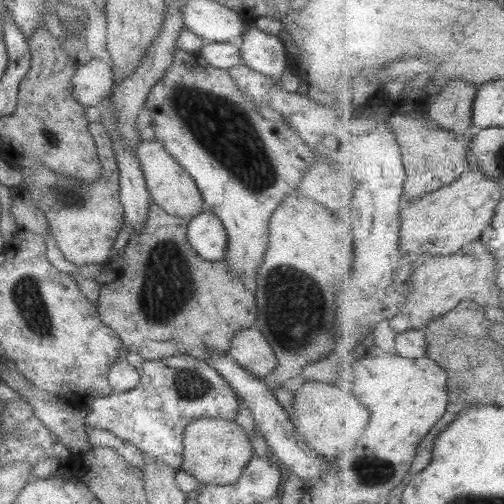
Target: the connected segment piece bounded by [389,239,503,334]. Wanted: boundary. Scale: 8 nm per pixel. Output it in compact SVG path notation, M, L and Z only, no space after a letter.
M480 239L466 244L463 250L449 257L418 256L412 272L412 291L408 301L405 301L405 307L389 321L390 327L397 334L420 331L465 301L478 303L481 307L501 308L502 293L497 287L496 280L496 261L493 252Z

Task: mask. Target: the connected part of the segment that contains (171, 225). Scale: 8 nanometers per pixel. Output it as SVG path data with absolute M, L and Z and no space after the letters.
M151 202L143 228L129 236L121 258L109 257L109 264L103 266L95 278L101 287L95 304L100 322L117 334L129 352L138 354L143 360L187 354L206 361L209 351L228 353L232 336L255 325L254 294L243 287L240 275L234 274L223 259L207 261L197 255L186 240L187 224L188 219L168 215Z

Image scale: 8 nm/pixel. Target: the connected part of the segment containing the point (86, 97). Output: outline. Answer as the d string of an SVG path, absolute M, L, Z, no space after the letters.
M101 59L76 66L70 83L74 99L84 107L98 107L115 86L111 68Z

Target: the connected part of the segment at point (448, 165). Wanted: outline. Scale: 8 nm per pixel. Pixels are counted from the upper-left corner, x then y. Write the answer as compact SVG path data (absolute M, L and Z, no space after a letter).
M393 115L388 119L389 127L401 145L401 154L404 156L406 179L404 182L404 203L415 201L427 193L450 185L464 172L473 168L467 159L467 146L473 139L463 135L455 136L435 126L430 126L422 117Z

